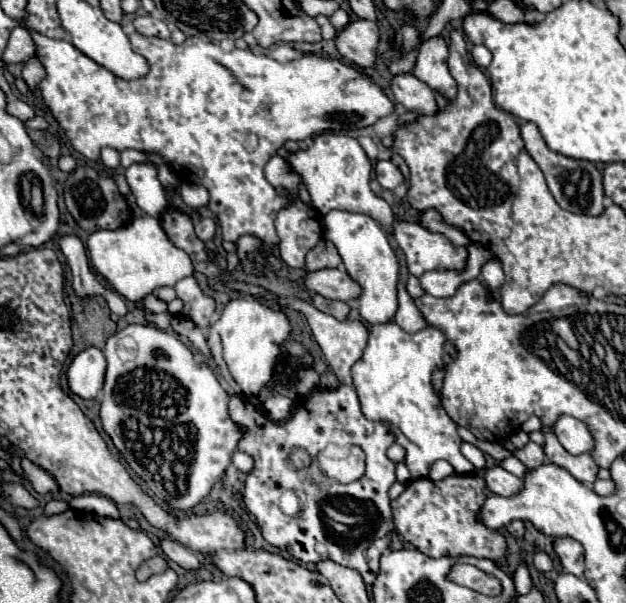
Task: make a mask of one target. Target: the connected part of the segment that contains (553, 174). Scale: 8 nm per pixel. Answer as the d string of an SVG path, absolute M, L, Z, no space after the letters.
M522 122L520 124L520 134L522 140L526 144L528 154L532 156L532 160L540 166L540 170L544 172L544 178L548 182L548 188L552 192L552 196L556 198L556 202L570 212L576 214L590 214L596 216L598 212L602 212L602 198L604 198L604 190L602 190L602 174L598 172L598 168L588 162L588 160L574 160L568 158L560 152L554 152L548 148L548 144L542 140L538 126L534 122Z

